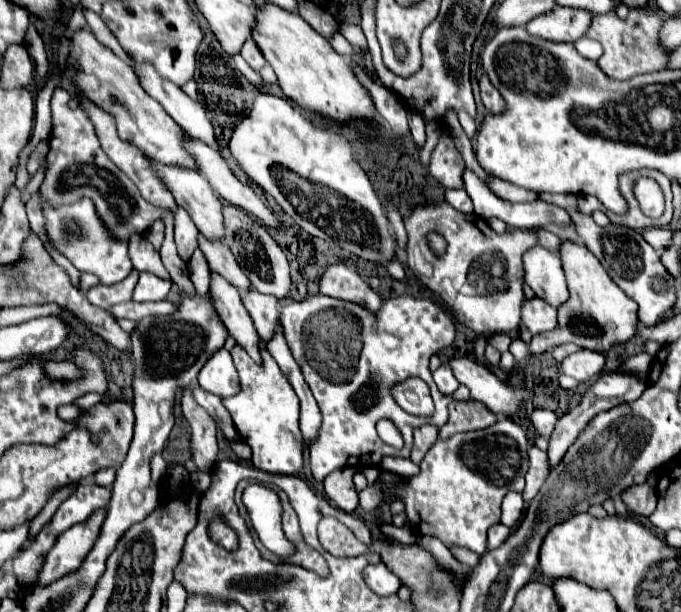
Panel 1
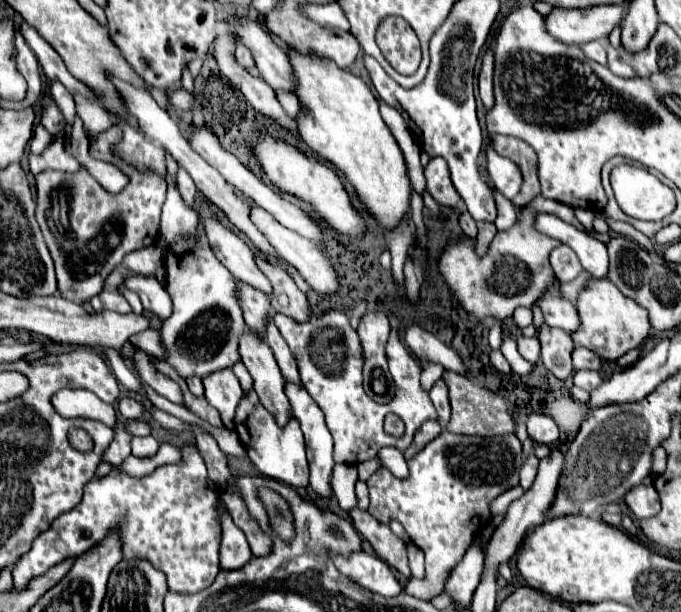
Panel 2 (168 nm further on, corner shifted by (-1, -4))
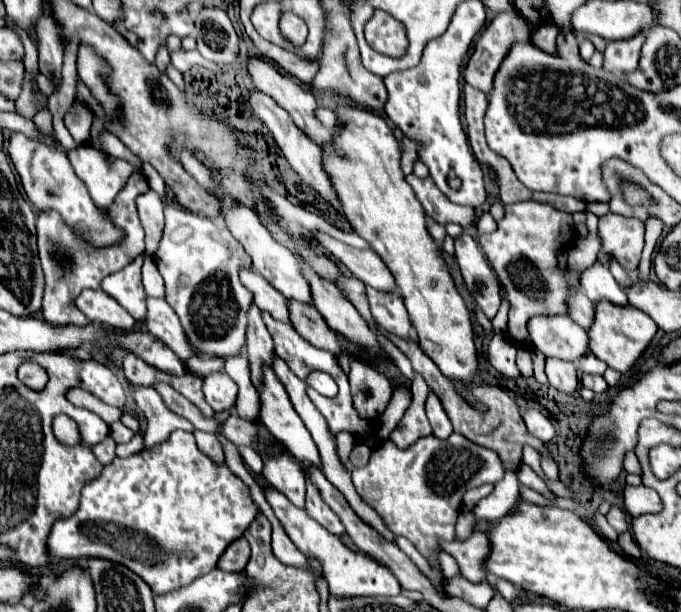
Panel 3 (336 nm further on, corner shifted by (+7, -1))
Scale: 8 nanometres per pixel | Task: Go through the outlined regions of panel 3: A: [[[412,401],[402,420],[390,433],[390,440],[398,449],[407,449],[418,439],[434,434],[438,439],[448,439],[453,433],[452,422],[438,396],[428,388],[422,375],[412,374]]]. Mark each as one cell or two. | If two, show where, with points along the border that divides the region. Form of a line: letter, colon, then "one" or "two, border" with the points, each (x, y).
A: two, border (431, 390), (426, 396), (424, 411), (433, 433)

